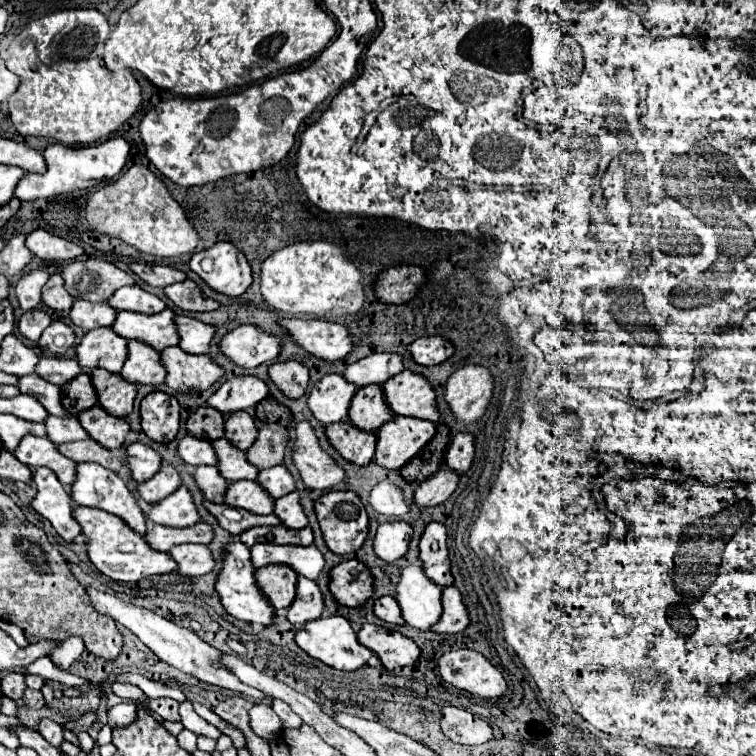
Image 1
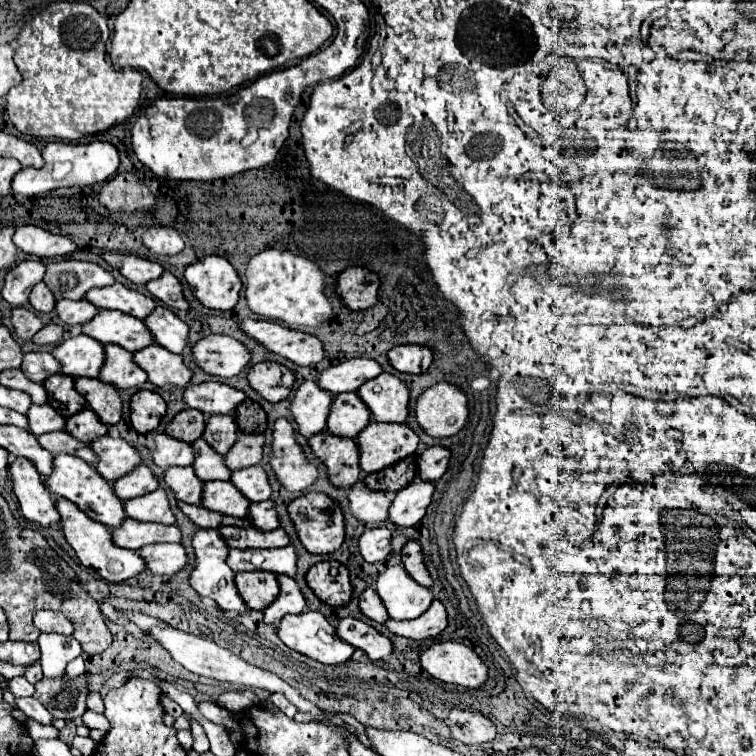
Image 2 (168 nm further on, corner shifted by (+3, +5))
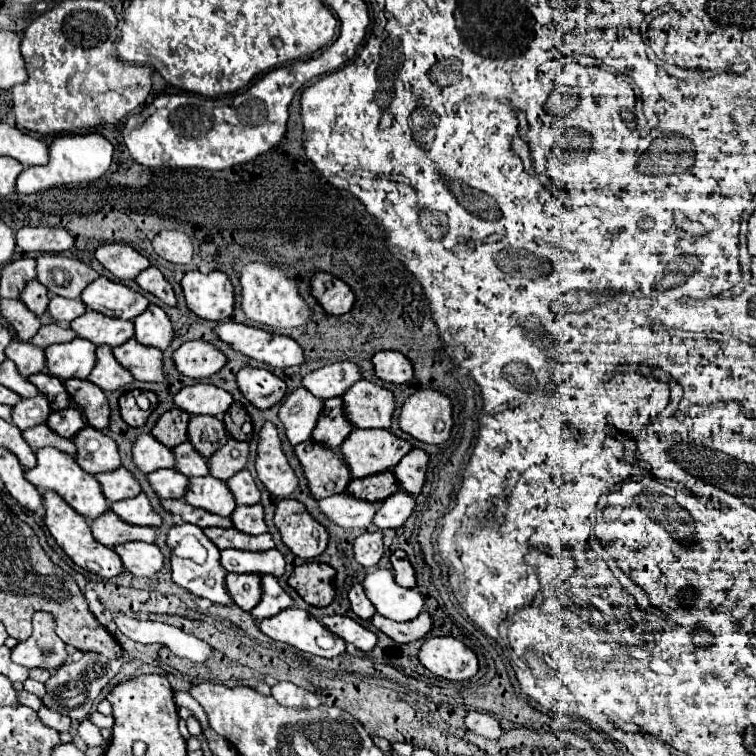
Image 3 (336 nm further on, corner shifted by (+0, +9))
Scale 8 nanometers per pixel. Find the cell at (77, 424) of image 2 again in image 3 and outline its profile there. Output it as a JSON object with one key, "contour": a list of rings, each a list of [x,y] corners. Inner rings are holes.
{"contour":[[[66,409],[66,411],[54,411],[54,413],[50,415],[48,427],[50,427],[52,431],[60,433],[62,437],[72,439],[72,437],[76,437],[76,433],[78,433],[80,429],[86,427],[86,421],[84,421],[82,411],[78,411],[78,409]]]}

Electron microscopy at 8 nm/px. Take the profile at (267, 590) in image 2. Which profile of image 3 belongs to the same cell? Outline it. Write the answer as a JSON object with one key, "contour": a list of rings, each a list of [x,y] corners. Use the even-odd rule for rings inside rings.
{"contour":[[[228,573],[226,587],[234,597],[234,603],[244,611],[252,611],[262,599],[262,575],[258,573]]]}

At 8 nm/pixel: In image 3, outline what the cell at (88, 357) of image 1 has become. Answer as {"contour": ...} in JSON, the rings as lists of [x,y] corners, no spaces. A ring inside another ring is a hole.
{"contour":[[[76,337],[68,343],[56,343],[44,349],[48,361],[48,373],[58,379],[86,379],[96,361],[96,345]]]}

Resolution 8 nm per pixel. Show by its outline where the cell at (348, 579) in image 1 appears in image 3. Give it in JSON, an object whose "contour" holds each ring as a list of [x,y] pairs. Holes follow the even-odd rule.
{"contour":[[[304,563],[294,569],[288,583],[304,597],[306,603],[316,607],[326,607],[334,601],[336,569],[328,563]]]}

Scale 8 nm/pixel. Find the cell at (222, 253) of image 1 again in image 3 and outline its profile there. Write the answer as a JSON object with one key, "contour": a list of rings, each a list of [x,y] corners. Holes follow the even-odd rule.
{"contour":[[[188,271],[182,277],[188,307],[210,321],[230,319],[234,311],[234,285],[222,271]]]}

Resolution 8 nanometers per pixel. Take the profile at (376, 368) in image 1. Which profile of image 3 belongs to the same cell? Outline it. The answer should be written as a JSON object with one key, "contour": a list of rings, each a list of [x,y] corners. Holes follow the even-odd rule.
{"contour":[[[340,361],[308,373],[302,385],[316,397],[330,399],[344,395],[356,381],[362,379],[362,369],[352,361]]]}

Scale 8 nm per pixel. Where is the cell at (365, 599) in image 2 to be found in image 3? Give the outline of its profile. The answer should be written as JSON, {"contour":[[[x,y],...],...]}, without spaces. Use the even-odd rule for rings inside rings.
{"contour":[[[360,583],[352,585],[352,589],[350,589],[350,593],[348,593],[348,599],[350,599],[350,607],[352,607],[352,611],[354,611],[358,617],[362,617],[362,619],[370,619],[370,617],[376,613],[374,605],[372,605],[370,599],[366,597],[366,593],[364,593],[364,589],[362,589]]]}

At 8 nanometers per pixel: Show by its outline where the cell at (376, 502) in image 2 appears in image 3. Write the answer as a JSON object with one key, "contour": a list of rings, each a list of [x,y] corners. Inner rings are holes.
{"contour":[[[344,491],[322,499],[318,505],[320,505],[320,511],[326,513],[326,517],[330,517],[340,527],[364,529],[372,523],[378,503],[356,499],[352,493]]]}

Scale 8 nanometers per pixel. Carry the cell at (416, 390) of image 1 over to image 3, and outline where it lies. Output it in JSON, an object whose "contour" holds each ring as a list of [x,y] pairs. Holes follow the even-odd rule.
{"contour":[[[362,379],[354,383],[344,395],[346,417],[354,427],[360,429],[388,429],[392,425],[392,415],[396,409],[394,393],[374,381]]]}

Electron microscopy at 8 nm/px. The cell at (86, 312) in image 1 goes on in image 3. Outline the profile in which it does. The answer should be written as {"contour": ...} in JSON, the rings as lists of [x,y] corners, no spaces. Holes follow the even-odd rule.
{"contour":[[[52,297],[48,305],[48,313],[56,321],[74,321],[76,317],[86,313],[86,305],[80,299],[66,299],[66,297]]]}

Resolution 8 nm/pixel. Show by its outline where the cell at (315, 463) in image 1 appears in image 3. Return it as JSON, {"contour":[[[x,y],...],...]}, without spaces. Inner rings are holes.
{"contour":[[[264,423],[260,431],[256,471],[266,489],[276,497],[290,497],[298,487],[298,477],[282,451],[282,439],[274,423]]]}

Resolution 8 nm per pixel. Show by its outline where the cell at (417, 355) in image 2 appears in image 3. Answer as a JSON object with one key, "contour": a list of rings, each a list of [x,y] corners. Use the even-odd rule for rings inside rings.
{"contour":[[[378,351],[372,363],[376,375],[388,383],[406,383],[414,377],[412,361],[398,351]]]}

